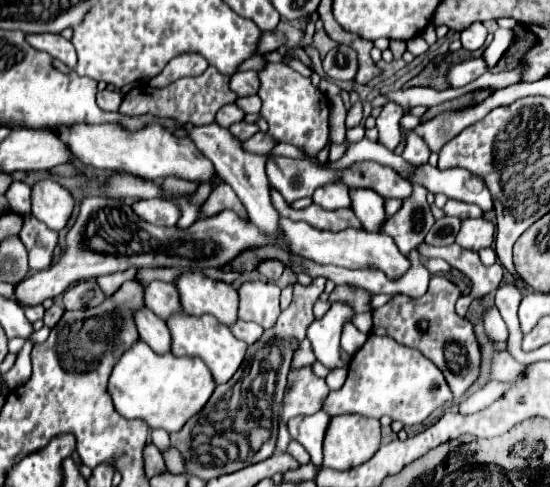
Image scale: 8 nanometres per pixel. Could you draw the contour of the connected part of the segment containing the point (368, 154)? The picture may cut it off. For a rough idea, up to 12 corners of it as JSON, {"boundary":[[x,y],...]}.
{"boundary":[[368,138],[350,144],[336,166],[364,160],[394,170],[408,170],[408,162]]}

